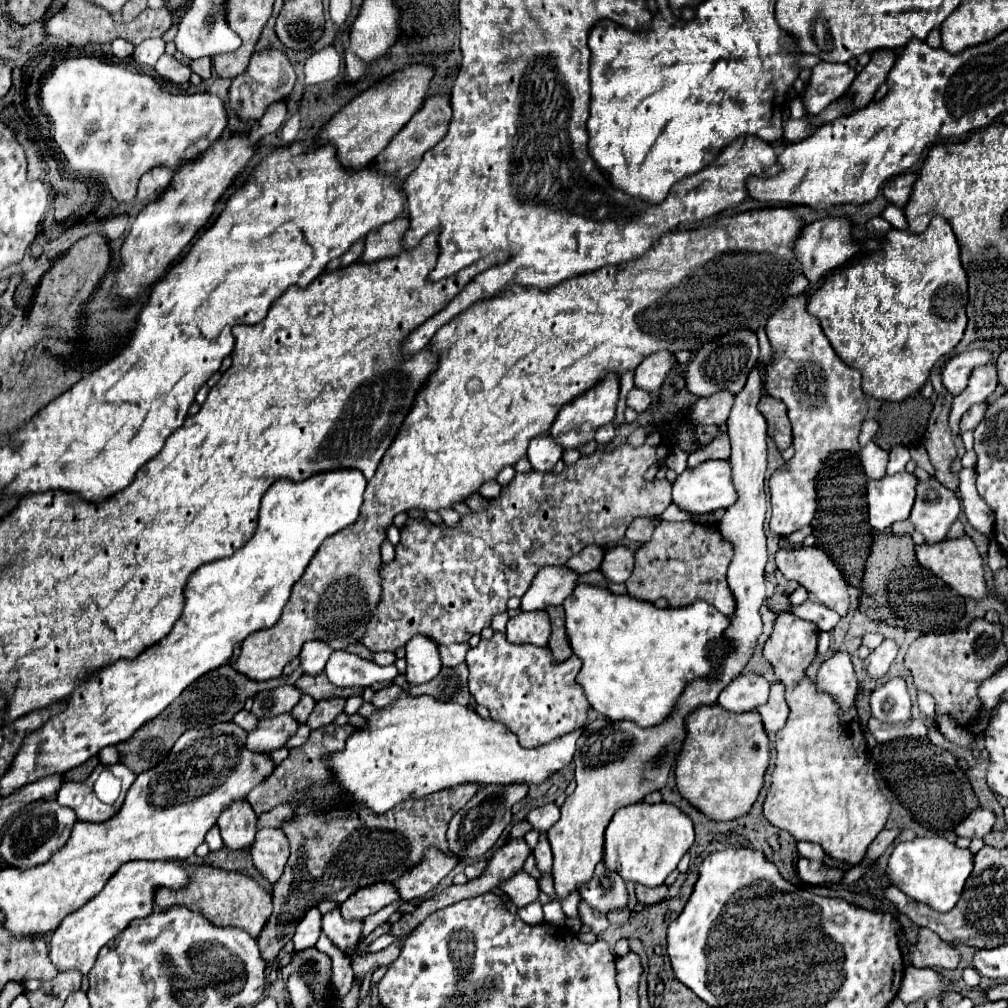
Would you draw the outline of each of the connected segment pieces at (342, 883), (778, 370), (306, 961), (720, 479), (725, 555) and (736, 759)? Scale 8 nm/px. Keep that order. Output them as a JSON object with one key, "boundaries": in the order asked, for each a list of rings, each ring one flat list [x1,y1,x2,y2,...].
{"boundaries":[[[328,724,324,728,312,730,310,738,300,748,290,750,290,756,276,766,272,780,266,780,264,784,260,784,260,788,254,788,248,794,248,802,254,808,256,816,272,810,278,804,292,804,292,808,294,808,292,820,282,824,282,832,286,834,286,838,290,842,290,858,286,862,282,878,274,884,274,892,272,892,274,912,258,936,260,952,262,952,264,960,268,960,270,964,278,958,278,952,282,950,282,946,292,940,294,928,304,918,304,914,310,908,318,906,316,902,320,902,320,900,344,902,352,892,356,892,358,888,364,888,368,884,396,882,402,874,406,874,408,870,412,870,416,864,422,862,424,852,428,848,436,848,436,850,456,858,456,854,450,852,450,848,448,848,446,830,448,830,448,824,454,818,454,814,478,792,480,786,478,784,460,784,460,786,454,786,452,790,440,790,440,792,434,792,434,794,418,798,418,800,404,800,404,802,396,804,396,808,392,808,384,814,374,814,368,806,352,808,352,804,340,792,340,786,336,784,336,776,332,776,326,758,332,752,340,752,344,748,348,736,352,736,354,732,356,732,356,728,352,724,346,724,346,726]],[[804,296,788,300,766,324,774,360,766,366,764,390,780,398,788,406,788,416,794,430,796,454,770,478,772,518,770,530,778,536,788,536,808,526,816,512,814,478,824,462,836,450,860,452,858,434,866,414,866,396,860,388,860,372,846,366,824,336,820,322,806,312]],[[306,948,294,952,284,972,300,972,302,980,312,988,316,1000,324,1000,330,992,330,974,332,974,332,960,330,956,318,952,316,948]],[[706,460,696,468,686,468,672,484,672,502,694,514,708,514,736,504,738,492,732,484,732,466,728,460]],[[664,520,656,526,652,538,644,542,634,554,634,570,626,580,628,596,646,602,666,598,670,608,684,608,696,600,704,600,732,618,736,600,726,584,726,570,732,556,732,542,720,534,716,524]],[[720,706,700,708,688,718,688,736,676,766,676,784,684,800,714,822,730,822,750,812,770,764,770,740,758,712,734,714]]]}

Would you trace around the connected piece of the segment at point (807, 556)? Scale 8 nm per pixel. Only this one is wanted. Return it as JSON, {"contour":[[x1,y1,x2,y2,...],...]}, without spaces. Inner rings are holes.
{"contour":[[780,548,775,555,775,564,780,568,780,572,788,578,798,582,800,586,804,586,808,592,812,592,816,596,818,602,822,602,826,608,834,610,840,618,846,616,848,612,848,604,850,604,850,596,848,596,848,584,842,576,842,572,834,566,834,562,826,556,826,552,822,552,820,548]]}

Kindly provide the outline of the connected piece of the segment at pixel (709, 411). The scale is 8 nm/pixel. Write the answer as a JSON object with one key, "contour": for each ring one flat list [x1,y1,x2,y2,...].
{"contour":[[726,390,706,396,706,398,698,398,690,408,692,424,694,426,698,426,698,424,720,426,728,420,732,404,734,404,734,394,726,392]]}

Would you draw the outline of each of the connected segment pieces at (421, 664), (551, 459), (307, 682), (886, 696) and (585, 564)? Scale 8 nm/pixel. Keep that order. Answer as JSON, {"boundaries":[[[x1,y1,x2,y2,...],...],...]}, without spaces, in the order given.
{"boundaries":[[[414,636,406,646,406,680,410,684,430,682,442,668,438,646,428,636]],[[536,438,528,446,528,460,532,464,532,470,548,474,556,466,556,462,562,458,560,448,556,448,548,438]],[[324,672,320,676,316,676,316,678,302,676,296,682,296,688,300,692,304,692,304,694,310,694,316,700,330,700,330,698,336,698,336,696,350,698,350,696,356,696,356,694,362,692,362,688,336,688,334,684,328,682,328,678,324,676]],[[892,678,884,686,876,688,870,698,872,716,886,724,906,722,910,718,910,696,902,678]],[[588,546,582,552,578,552,576,556,572,556,572,560,568,560,566,566,578,574,584,574,584,572,600,568,602,558,604,558,604,550,600,546]]]}

